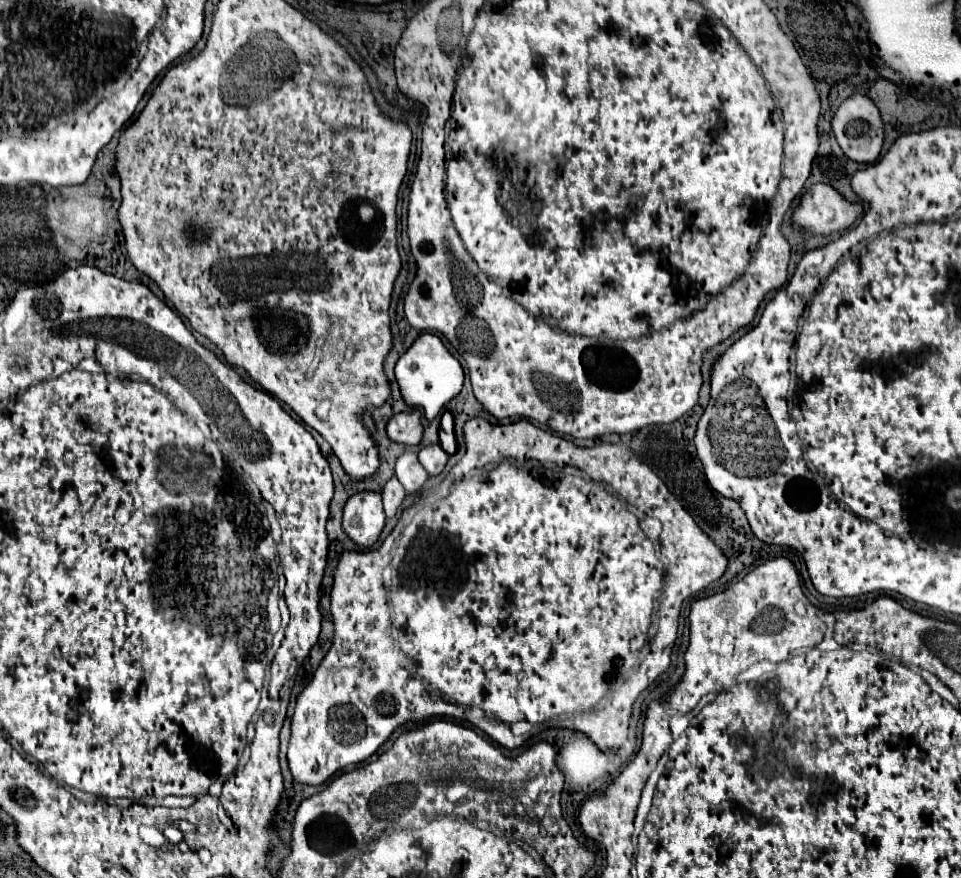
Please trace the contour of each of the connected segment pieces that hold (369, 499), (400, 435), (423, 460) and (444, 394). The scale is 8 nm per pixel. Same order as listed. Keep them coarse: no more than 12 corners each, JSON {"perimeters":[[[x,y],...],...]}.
{"perimeters":[[[379,492],[351,496],[343,532],[361,548],[385,526]],[[419,412],[395,414],[387,422],[389,440],[419,446]],[[439,444],[419,450],[419,464],[429,476],[443,472],[449,456]],[[421,334],[395,364],[409,408],[437,418],[463,388],[463,366]]]}

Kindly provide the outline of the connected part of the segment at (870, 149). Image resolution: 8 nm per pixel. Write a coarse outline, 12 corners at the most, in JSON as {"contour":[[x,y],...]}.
{"contour":[[849,96],[831,118],[843,154],[875,162],[883,146],[877,106]]}

